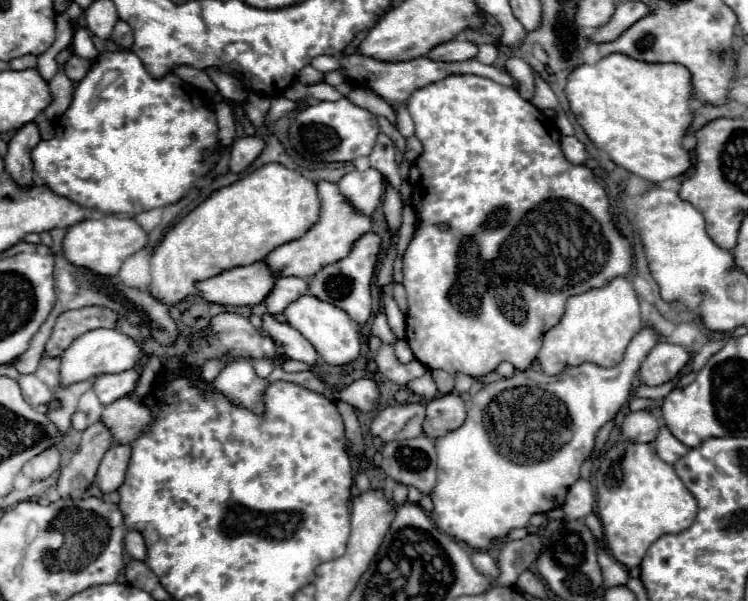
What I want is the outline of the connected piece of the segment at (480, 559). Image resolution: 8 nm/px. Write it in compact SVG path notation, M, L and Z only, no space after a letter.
M476 550L476 552L470 554L470 558L472 558L472 562L476 564L476 568L478 568L480 572L484 572L484 574L488 574L488 576L492 576L492 578L498 578L498 574L500 574L498 564L496 564L496 560L494 560L488 552Z

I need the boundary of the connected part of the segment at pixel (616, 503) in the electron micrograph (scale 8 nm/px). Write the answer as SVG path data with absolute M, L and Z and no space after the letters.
M610 442L598 462L596 490L606 546L626 568L640 566L644 552L660 536L686 530L698 510L694 496L676 476L672 464L662 462L650 444Z

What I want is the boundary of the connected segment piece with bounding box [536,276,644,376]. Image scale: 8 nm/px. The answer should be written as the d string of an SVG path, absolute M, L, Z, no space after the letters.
M620 276L608 282L604 288L592 288L580 296L570 296L560 322L544 332L544 342L536 360L540 368L550 376L562 372L566 364L578 366L592 362L598 366L616 366L622 360L630 340L642 328L644 322L640 316L638 296L632 284Z

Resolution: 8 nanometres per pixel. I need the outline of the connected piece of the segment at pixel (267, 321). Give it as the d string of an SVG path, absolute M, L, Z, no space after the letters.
M264 314L262 324L264 324L264 330L274 338L274 342L282 348L282 352L288 358L300 360L300 362L306 362L306 364L316 362L314 346L296 328L292 328L286 322L278 322L274 314Z

